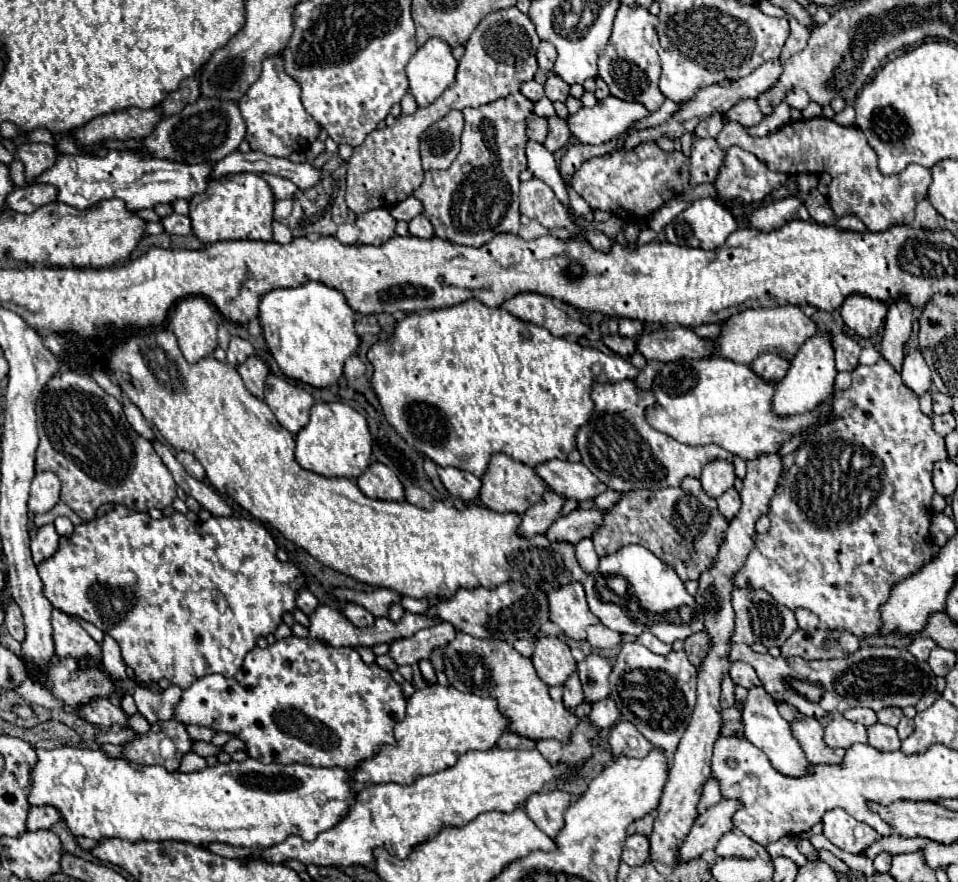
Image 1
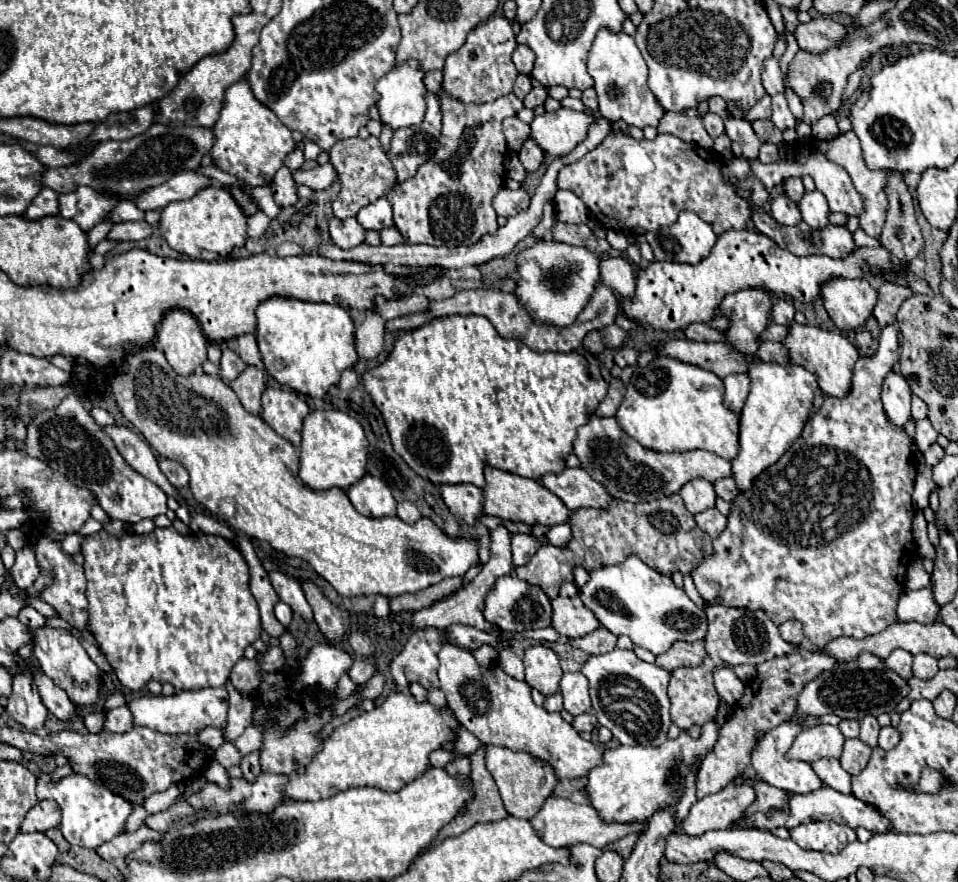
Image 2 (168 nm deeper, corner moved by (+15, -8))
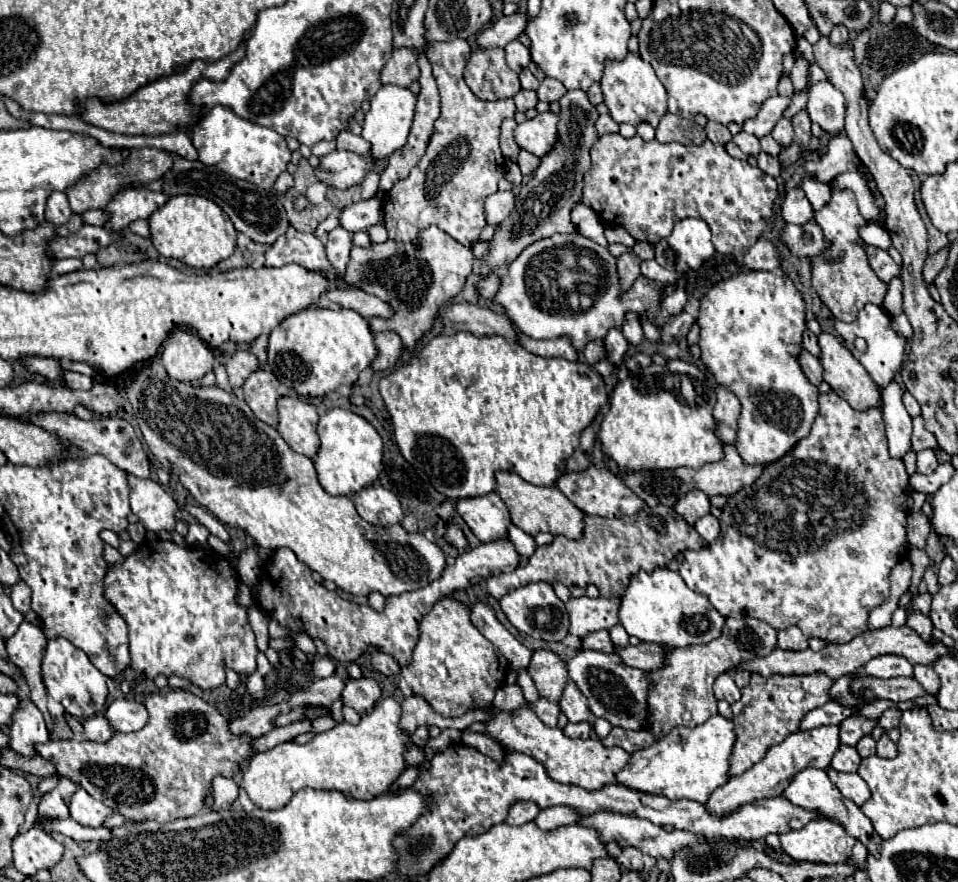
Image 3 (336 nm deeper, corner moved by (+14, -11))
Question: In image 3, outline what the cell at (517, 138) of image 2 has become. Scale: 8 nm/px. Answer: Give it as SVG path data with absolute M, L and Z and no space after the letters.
M505 119L501 123L501 135L499 135L499 141L501 141L501 151L503 151L503 157L509 159L509 161L517 161L517 155L519 155L519 147L513 139L513 129L517 127L515 119Z

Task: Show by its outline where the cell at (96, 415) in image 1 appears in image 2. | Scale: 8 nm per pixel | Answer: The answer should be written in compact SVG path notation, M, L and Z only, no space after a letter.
M76 392L68 394L56 408L38 412L28 422L24 450L34 458L44 460L52 470L66 476L74 486L90 490L110 520L122 520L126 524L140 522L144 518L166 514L168 510L166 494L154 482L126 464L114 440L102 430L102 426L96 424Z

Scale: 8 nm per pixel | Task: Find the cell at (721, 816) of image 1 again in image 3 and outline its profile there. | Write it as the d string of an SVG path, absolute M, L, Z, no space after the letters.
M823 725L817 729L791 733L779 745L771 747L767 751L767 755L759 763L755 763L751 769L747 769L745 773L741 773L737 777L731 777L725 785L721 785L707 803L709 803L709 807L713 807L713 811L717 811L717 815L725 815L725 811L737 811L737 807L741 807L741 803L753 803L753 799L769 799L769 797L783 795L783 791L789 787L789 783L793 781L793 777L799 771L803 771L807 767L827 769L837 747L839 747L839 727L837 725Z

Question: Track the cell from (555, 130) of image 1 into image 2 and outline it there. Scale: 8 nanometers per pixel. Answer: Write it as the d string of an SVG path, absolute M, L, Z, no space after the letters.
M528 138L524 142L524 146L520 148L518 156L520 156L520 162L524 164L524 168L528 172L534 172L542 164L542 160L544 160L544 150L532 138Z

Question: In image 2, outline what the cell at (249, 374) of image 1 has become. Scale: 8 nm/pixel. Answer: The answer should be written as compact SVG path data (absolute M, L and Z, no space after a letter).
M246 366L244 372L232 380L228 384L236 396L240 398L242 406L252 412L252 414L260 414L260 396L266 388L266 382L264 382L264 372L254 368L254 366Z

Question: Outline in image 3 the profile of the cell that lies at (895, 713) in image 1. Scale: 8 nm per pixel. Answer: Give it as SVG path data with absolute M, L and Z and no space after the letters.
M865 735L865 737L855 745L855 749L857 749L857 753L859 753L861 757L875 755L875 741L873 741L873 737L871 737L871 735Z

